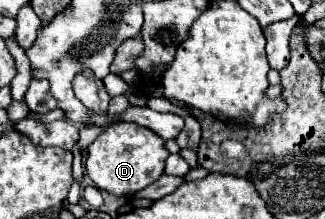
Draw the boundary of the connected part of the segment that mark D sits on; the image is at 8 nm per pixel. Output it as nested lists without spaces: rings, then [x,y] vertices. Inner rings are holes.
[[[117,122],[107,126],[107,130],[99,134],[89,146],[85,170],[99,190],[107,190],[109,194],[121,198],[153,184],[163,174],[167,156],[169,152],[165,148],[165,140],[159,138],[153,130],[129,122]]]

